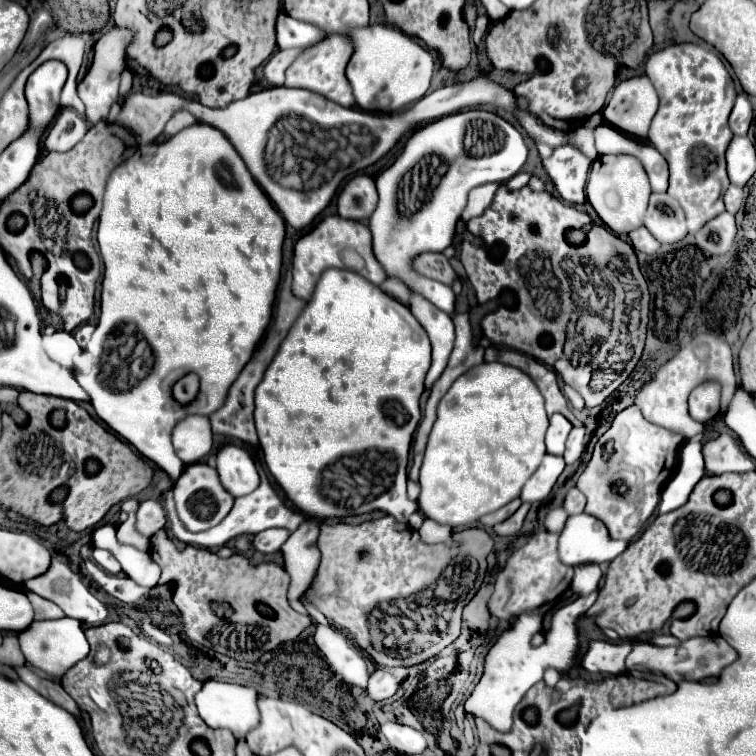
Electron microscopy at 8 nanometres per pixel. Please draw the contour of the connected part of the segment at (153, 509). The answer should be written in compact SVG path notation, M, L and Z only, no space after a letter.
M145 500L141 502L139 510L137 510L137 522L135 528L143 534L143 536L153 536L157 530L161 530L165 526L167 518L165 518L165 510L157 500Z

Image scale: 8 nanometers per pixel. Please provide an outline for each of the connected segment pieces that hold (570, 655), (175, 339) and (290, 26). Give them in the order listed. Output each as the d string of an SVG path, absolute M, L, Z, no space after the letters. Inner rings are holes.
M589 594L585 598L577 598L575 602L559 608L553 614L551 620L551 630L545 634L545 642L537 648L531 648L527 654L509 660L511 656L505 654L505 642L501 642L499 648L495 648L495 658L491 660L489 666L489 654L487 654L487 662L485 662L485 672L483 678L479 680L479 684L475 686L473 694L469 696L469 700L465 702L465 712L473 714L473 716L481 716L483 720L487 720L495 730L499 732L507 732L511 730L511 714L515 704L523 698L523 694L543 678L543 670L545 668L557 668L559 672L567 672L571 668L577 666L577 628L575 628L575 620L597 600L597 594Z
M197 122L195 126L189 126L187 130L181 130L179 134L167 138L165 142L149 142L137 148L137 152L127 158L123 164L119 164L109 180L107 180L107 188L105 188L105 198L103 198L103 210L99 216L99 228L97 228L97 242L99 242L99 254L101 260L105 264L105 272L103 272L103 288L101 288L101 316L99 316L99 324L95 328L93 338L89 340L85 350L79 350L77 356L71 358L71 368L75 374L75 380L83 386L83 390L87 390L91 404L97 412L97 416L111 428L115 430L119 436L123 436L127 442L131 442L147 460L155 462L159 468L163 468L173 480L179 478L179 474L183 472L183 462L179 460L179 456L175 454L173 446L171 446L171 430L175 426L175 422L179 418L183 418L185 414L213 414L215 410L219 410L219 406L223 406L225 398L227 398L227 390L231 388L231 384L237 380L237 376L241 374L241 370L245 368L245 364L249 362L253 350L257 348L257 342L263 338L267 324L271 320L271 312L273 312L273 300L275 300L275 290L279 284L279 270L281 270L281 246L283 246L283 238L285 238L285 220L281 218L281 214L273 208L271 200L265 196L265 192L259 188L259 184L253 180L251 172L247 170L243 158L239 158L239 152L235 150L235 146L231 146L229 138L215 126L205 126L203 122ZM115 326L129 326L139 330L139 334L135 336L135 344L139 342L141 350L139 350L139 366L147 368L151 366L151 358L153 358L153 368L151 372L139 382L127 386L127 392L119 394L113 392L113 388L109 384L101 384L99 380L99 372L101 372L101 358L105 352L105 340L107 334L111 334L111 330L115 330ZM181 370L181 374L187 372L197 372L201 378L201 390L197 394L197 398L187 404L187 406L179 406L179 402L175 402L175 398L171 398L171 392L165 392L161 382L163 378L167 378L167 374Z
M281 12L277 18L277 46L281 48L307 48L311 44L319 44L325 38L327 36L323 36L323 30L317 26L293 20L285 12Z

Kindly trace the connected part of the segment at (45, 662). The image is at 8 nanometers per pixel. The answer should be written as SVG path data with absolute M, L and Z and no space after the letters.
M73 618L33 622L27 630L19 632L19 642L27 662L31 662L33 666L37 666L39 670L43 670L57 681L62 679L71 666L75 666L79 660L83 660L89 654L89 642L83 634L83 628Z

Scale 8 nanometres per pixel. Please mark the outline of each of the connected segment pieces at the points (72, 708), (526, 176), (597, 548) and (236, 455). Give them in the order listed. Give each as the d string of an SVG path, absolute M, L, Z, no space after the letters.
M25 666L17 668L17 674L21 676L21 680L23 680L25 684L29 684L29 686L31 686L33 690L37 690L41 696L45 696L45 698L51 700L53 704L61 706L61 708L67 710L69 714L81 718L81 710L79 710L77 702L75 702L75 700L73 700L63 688L61 688L61 684L51 682L51 680L45 680L45 678L39 678L39 676L33 674L31 670L27 670Z
M519 172L506 183L506 186L509 190L518 190L526 186L531 177L532 175L527 172Z
M575 514L569 516L561 536L559 536L559 558L563 564L577 566L577 564L601 564L611 562L615 556L619 556L627 548L625 540L615 540L607 534L607 526L599 522L599 518L589 516L589 514Z
M227 444L217 454L217 472L225 490L235 498L247 496L259 486L259 472L255 470L255 462L241 446Z

